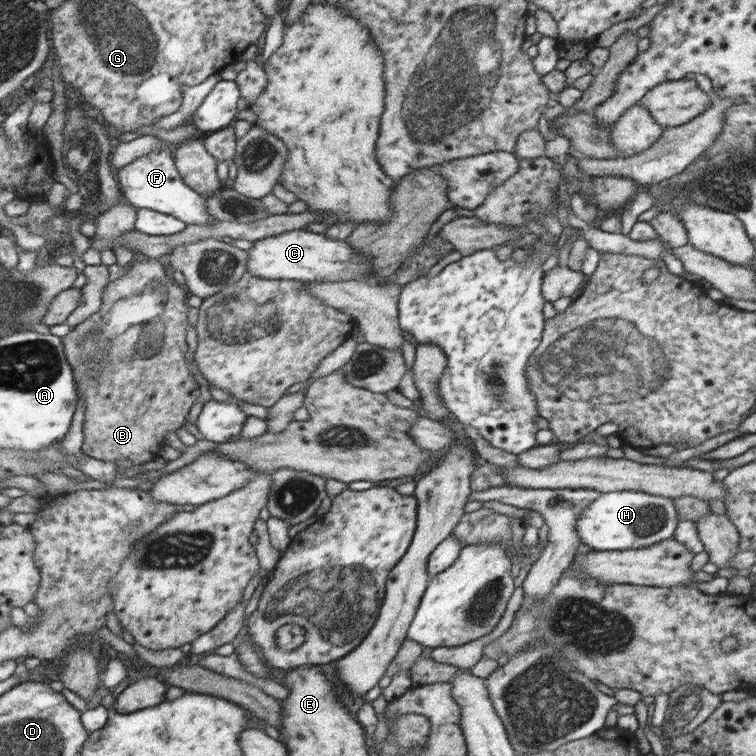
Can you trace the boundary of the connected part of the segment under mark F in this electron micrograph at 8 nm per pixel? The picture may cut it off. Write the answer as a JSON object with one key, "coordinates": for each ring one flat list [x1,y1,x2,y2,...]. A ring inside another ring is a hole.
{"coordinates":[[164,142,154,152,119,169,118,180,125,201,138,209,146,208,163,214,171,214,183,220,187,225,210,225,219,222,209,212,208,196,193,190,193,187,190,187,181,176,176,165,175,147,174,144]]}

